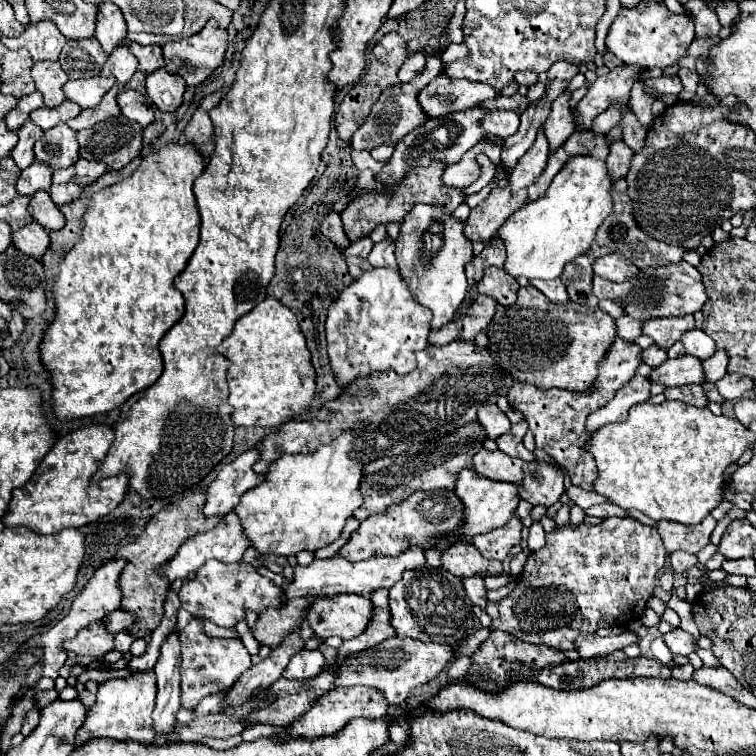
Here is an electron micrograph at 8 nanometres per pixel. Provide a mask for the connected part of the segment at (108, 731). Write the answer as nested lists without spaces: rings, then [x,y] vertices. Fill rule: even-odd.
[[[143,670],[127,678],[107,680],[99,684],[97,700],[87,712],[83,726],[77,732],[75,746],[85,744],[91,738],[113,738],[113,740],[137,740],[141,744],[151,744],[155,732],[151,732],[151,712],[155,708],[155,672]]]

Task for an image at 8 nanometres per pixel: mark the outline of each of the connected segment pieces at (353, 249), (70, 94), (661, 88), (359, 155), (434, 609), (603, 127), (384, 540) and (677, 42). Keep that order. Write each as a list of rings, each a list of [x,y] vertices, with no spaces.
[[[363,236],[363,238],[355,240],[355,242],[351,242],[351,246],[343,250],[343,256],[345,256],[345,258],[349,258],[349,256],[367,258],[369,252],[371,252],[371,248],[373,248],[373,240],[371,240],[369,236]]]
[[[95,76],[89,80],[69,80],[63,86],[63,90],[65,90],[65,96],[69,100],[75,100],[81,108],[95,108],[115,82],[117,80],[111,80],[107,76]]]
[[[659,76],[659,78],[647,78],[645,80],[647,86],[655,88],[661,94],[679,94],[683,90],[683,84],[679,80],[679,76]]]
[[[353,150],[353,164],[355,164],[357,168],[361,168],[361,170],[365,170],[365,168],[373,170],[375,176],[377,176],[377,174],[381,172],[381,168],[383,168],[383,162],[373,160],[371,154],[369,154],[369,152],[363,152],[363,150]]]
[[[443,568],[409,570],[389,590],[391,598],[391,626],[399,638],[415,638],[423,642],[443,642],[457,646],[465,636],[475,630],[473,604],[463,590],[461,578],[445,572]]]
[[[613,104],[611,108],[607,108],[603,114],[599,114],[593,120],[591,132],[595,134],[607,134],[619,120],[621,120],[621,108],[625,108],[625,104]]]
[[[447,490],[413,492],[401,504],[391,506],[387,510],[387,514],[383,514],[383,516],[375,514],[375,516],[369,516],[367,520],[363,520],[361,526],[351,534],[349,542],[339,550],[339,556],[345,560],[359,562],[363,558],[369,558],[371,554],[397,556],[409,544],[433,548],[435,544],[441,544],[437,540],[439,534],[455,532],[461,526],[461,522],[463,522],[463,504],[457,500],[455,492],[447,492]]]
[[[639,2],[637,6],[623,8],[617,14],[607,32],[605,44],[607,50],[613,52],[625,64],[665,68],[669,64],[675,64],[681,56],[685,56],[693,38],[693,20],[687,14],[675,14],[663,2]]]

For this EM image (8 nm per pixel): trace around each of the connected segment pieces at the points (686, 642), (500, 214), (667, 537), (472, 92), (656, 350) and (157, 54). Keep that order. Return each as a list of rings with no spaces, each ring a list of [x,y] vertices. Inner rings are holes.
[[[673,628],[669,634],[663,634],[663,640],[665,640],[665,644],[669,646],[669,650],[671,650],[673,654],[683,654],[683,656],[687,656],[687,654],[691,654],[691,652],[695,650],[695,640],[693,640],[693,636],[687,634],[687,632],[681,630],[681,628]]]
[[[509,184],[495,188],[479,206],[475,206],[467,218],[465,236],[471,242],[489,242],[501,224],[527,202],[527,190],[511,192]]]
[[[705,516],[695,528],[687,528],[683,524],[675,524],[675,522],[659,522],[657,528],[659,528],[659,534],[663,538],[667,552],[685,550],[685,552],[697,554],[701,548],[705,548],[709,544],[715,524],[717,522],[713,516]]]
[[[439,74],[431,84],[427,84],[427,88],[419,92],[419,106],[429,118],[439,118],[451,112],[475,108],[479,102],[495,96],[499,96],[499,92],[495,92],[489,84],[453,80],[445,74]]]
[[[649,346],[649,348],[643,350],[643,362],[647,366],[653,366],[655,368],[655,366],[659,366],[665,360],[667,360],[667,350],[663,350],[659,346]]]
[[[127,42],[127,46],[137,56],[141,72],[151,74],[151,72],[155,72],[155,70],[159,70],[159,68],[165,66],[161,46],[143,46],[143,44],[137,44],[137,42]]]

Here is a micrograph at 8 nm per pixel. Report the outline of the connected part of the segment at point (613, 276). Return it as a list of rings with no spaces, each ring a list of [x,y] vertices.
[[[607,254],[593,262],[593,272],[611,282],[625,282],[639,274],[639,268],[621,254]]]

